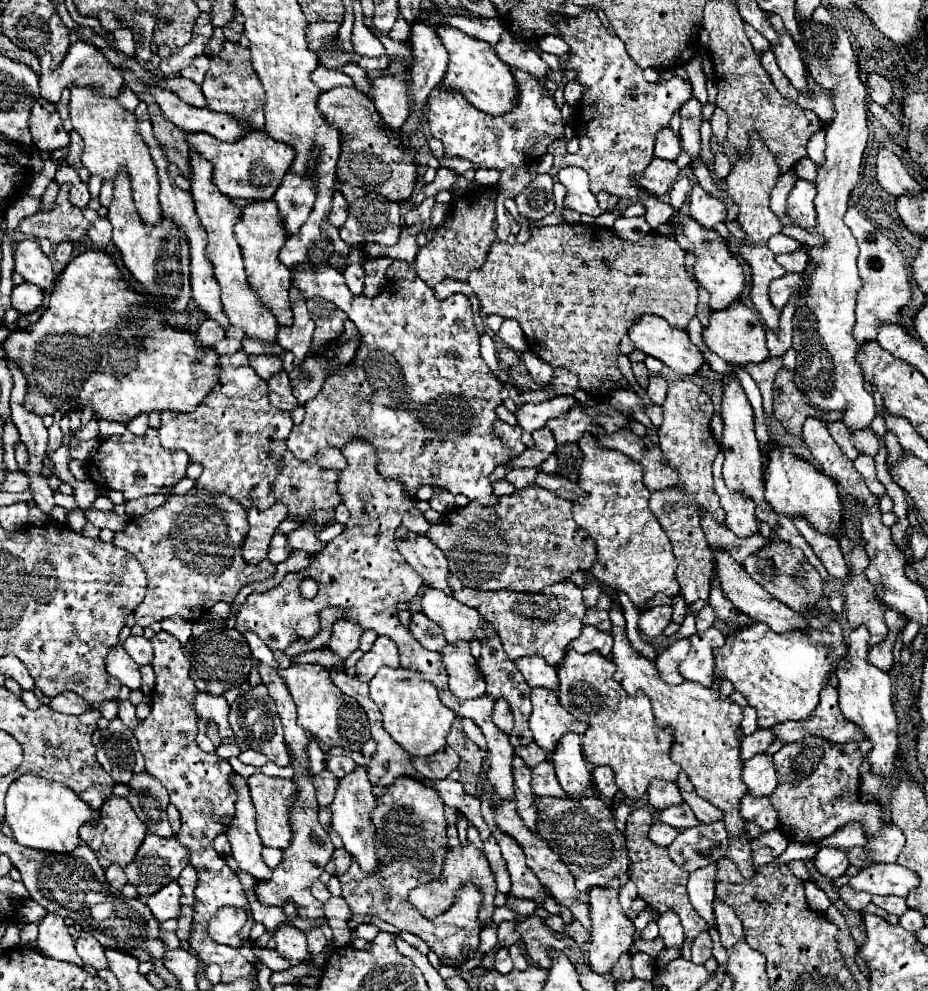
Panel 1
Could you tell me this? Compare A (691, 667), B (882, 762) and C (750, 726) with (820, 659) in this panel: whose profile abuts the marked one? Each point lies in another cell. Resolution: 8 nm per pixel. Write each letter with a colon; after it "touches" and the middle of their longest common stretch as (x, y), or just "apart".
A: touches (714, 658)
B: touches (846, 648)
C: touches (756, 714)

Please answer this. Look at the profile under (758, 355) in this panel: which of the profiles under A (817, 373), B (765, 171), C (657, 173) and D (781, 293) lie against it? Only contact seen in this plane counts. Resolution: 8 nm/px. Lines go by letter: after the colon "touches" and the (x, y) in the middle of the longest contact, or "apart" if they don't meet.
A: apart
B: touches (761, 319)
C: apart
D: apart

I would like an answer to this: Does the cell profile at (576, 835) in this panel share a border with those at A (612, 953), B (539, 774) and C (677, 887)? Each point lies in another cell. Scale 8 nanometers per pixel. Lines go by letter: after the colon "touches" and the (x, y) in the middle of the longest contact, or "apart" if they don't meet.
A: touches (607, 883)
B: touches (552, 796)
C: touches (629, 856)

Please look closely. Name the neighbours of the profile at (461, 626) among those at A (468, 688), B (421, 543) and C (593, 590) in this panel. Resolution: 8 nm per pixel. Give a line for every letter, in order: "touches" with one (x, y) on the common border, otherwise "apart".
A: touches (457, 643)
B: touches (439, 590)
C: apart

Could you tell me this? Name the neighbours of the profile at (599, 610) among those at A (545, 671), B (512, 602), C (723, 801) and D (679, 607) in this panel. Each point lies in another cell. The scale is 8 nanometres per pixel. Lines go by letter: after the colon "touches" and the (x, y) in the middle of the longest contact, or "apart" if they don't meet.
A: apart
B: touches (583, 616)
C: touches (609, 617)
D: apart

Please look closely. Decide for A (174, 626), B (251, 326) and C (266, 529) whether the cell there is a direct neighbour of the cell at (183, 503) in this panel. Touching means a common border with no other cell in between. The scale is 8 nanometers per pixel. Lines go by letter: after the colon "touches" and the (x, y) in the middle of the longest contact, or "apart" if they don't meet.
A: touches (177, 616)
B: apart
C: touches (242, 542)

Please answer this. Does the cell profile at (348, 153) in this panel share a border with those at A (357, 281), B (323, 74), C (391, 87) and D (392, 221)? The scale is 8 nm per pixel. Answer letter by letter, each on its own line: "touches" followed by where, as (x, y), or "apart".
A: apart
B: touches (338, 86)
C: touches (378, 115)
D: touches (383, 197)

